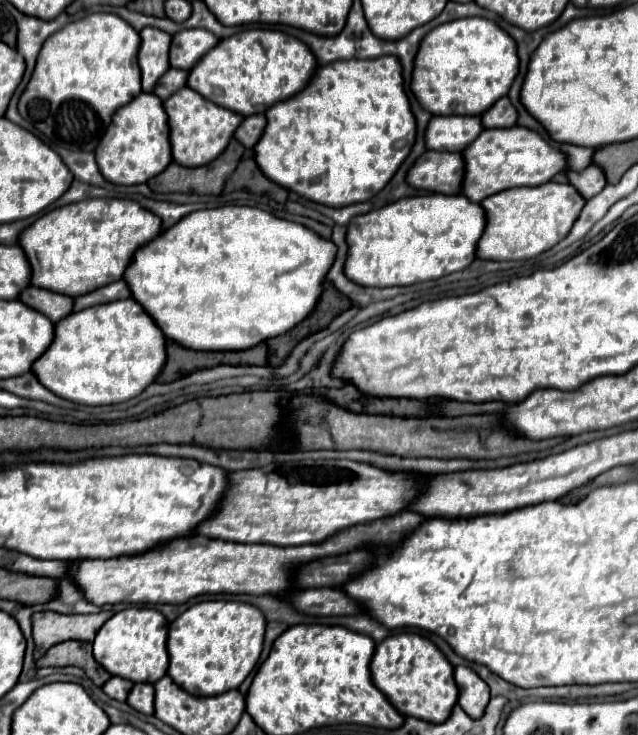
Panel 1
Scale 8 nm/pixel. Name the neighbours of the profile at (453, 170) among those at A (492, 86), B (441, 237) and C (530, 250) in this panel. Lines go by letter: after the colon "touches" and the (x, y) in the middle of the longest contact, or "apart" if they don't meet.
A: apart
B: touches (443, 193)
C: apart

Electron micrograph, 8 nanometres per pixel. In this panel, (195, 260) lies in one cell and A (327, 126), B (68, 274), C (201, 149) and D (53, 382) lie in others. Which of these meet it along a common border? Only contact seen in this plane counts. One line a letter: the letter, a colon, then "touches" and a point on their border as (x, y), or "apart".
A: apart
B: touches (139, 249)
C: apart
D: touches (151, 316)

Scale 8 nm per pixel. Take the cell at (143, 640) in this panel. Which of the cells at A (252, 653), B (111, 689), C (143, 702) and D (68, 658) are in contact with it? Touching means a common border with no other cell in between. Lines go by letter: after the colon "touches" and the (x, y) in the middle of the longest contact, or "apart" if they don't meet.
A: touches (166, 649)
B: touches (123, 677)
C: touches (144, 682)
D: touches (98, 662)

